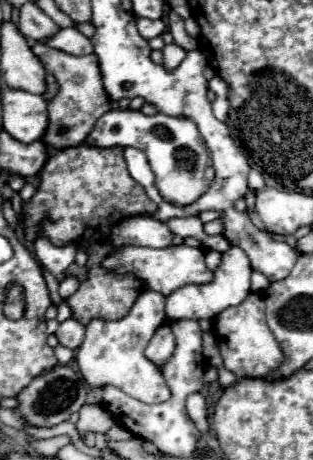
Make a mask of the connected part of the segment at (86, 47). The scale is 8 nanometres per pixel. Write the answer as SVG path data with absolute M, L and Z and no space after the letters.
M61 28L57 34L43 38L43 44L63 50L67 54L75 54L75 56L83 56L83 54L91 54L93 46L91 40L85 38L77 28Z

